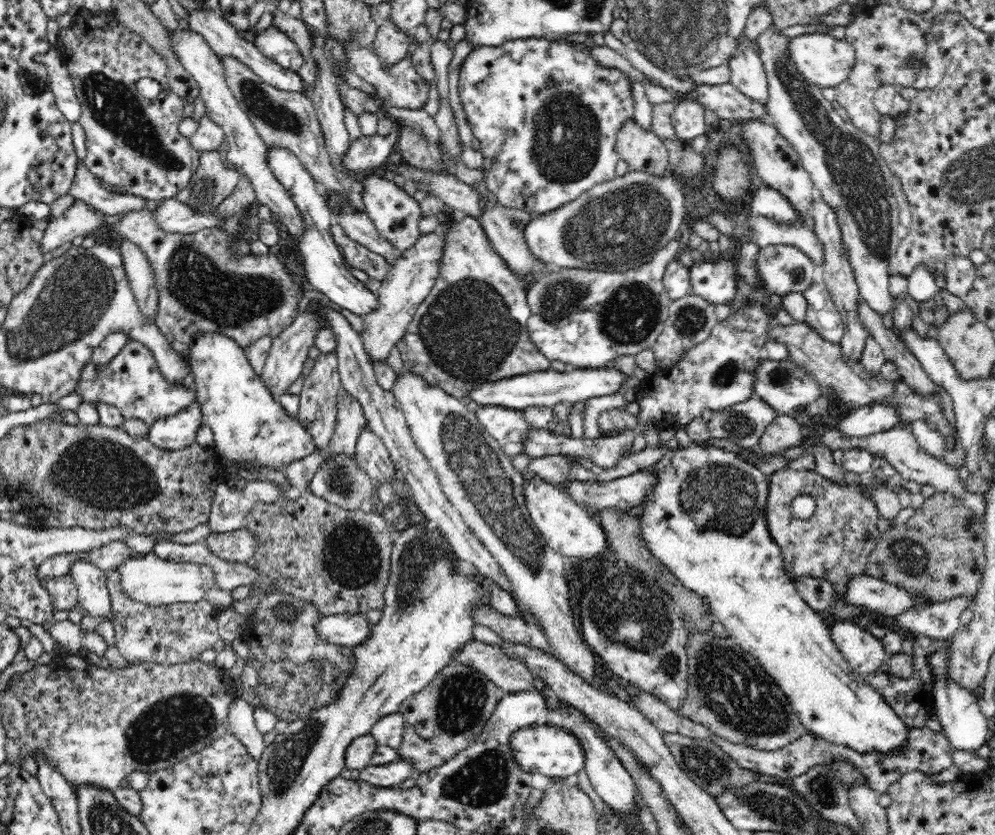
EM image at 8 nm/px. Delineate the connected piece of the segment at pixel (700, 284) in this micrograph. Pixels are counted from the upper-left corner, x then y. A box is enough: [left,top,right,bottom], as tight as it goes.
[687,262,736,304]

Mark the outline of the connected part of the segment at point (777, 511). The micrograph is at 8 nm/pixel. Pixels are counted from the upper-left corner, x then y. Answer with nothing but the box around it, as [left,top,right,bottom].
[765,465,882,586]

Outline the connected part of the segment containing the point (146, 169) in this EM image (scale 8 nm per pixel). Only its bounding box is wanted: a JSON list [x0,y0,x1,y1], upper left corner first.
[55,6,199,201]

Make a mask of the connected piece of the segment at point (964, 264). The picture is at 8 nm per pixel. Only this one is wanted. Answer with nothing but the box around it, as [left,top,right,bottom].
[945,256,977,299]

